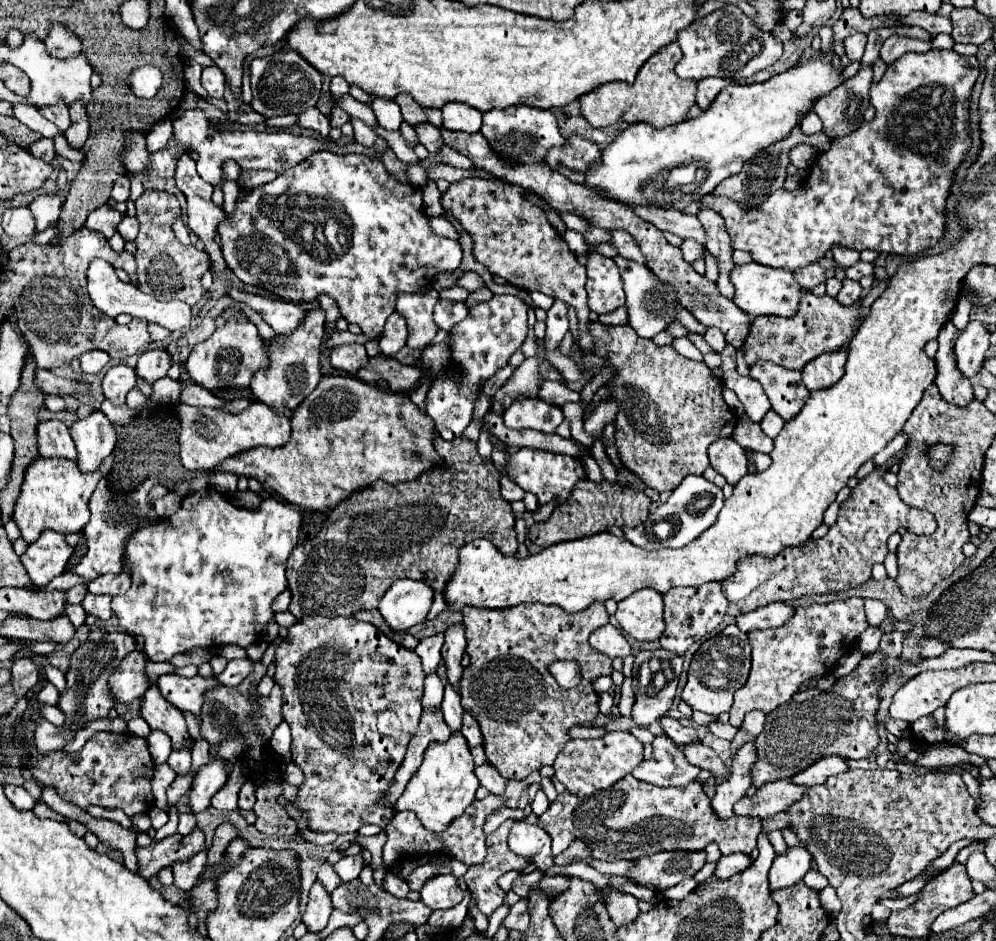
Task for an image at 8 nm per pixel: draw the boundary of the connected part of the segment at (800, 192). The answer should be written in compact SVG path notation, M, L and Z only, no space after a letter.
M931 49L927 53L909 53L903 55L901 59L897 59L895 63L891 63L885 71L885 75L881 77L881 81L871 83L871 105L875 107L875 119L863 123L861 129L853 131L853 135L847 135L845 139L837 139L833 141L831 149L825 153L819 153L817 163L811 167L807 181L797 189L797 191L775 191L775 195L771 195L761 207L757 207L757 211L741 211L741 207L737 207L737 203L729 203L729 199L715 199L713 195L705 195L699 199L699 207L709 207L713 211L717 211L723 219L725 219L725 227L727 233L731 237L731 247L733 249L743 249L749 251L753 261L759 265L767 265L767 267L781 267L781 269L789 269L795 271L799 267L807 267L817 263L821 257L825 257L825 253L831 249L831 245L843 245L843 247L851 247L857 251L863 249L875 249L881 253L897 253L897 255L919 255L923 253L927 247L935 245L941 237L943 237L943 227L945 227L945 201L949 197L949 187L951 187L951 177L953 171L959 167L961 159L965 157L965 151L971 147L969 141L969 97L973 91L973 85L979 77L979 61L977 57L963 57L955 51L945 51L945 49Z

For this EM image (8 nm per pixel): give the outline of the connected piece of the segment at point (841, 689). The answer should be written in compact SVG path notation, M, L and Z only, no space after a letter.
M881 651L867 655L861 659L853 675L839 677L831 689L801 691L789 703L783 703L781 707L777 707L777 711L773 711L773 715L767 717L769 723L765 725L765 729L757 735L759 759L757 759L757 767L753 767L753 777L751 777L753 785L759 789L763 783L793 777L825 755L841 755L845 759L867 759L879 745L875 713L879 709L879 691L881 691L881 681L885 675L883 659L885 655L881 655Z

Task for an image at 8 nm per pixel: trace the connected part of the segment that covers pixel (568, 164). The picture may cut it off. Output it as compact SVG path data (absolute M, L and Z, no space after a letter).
M573 135L567 139L565 147L555 147L549 151L545 161L553 171L559 171L573 183L585 185L585 171L593 163L601 161L601 149L595 143Z

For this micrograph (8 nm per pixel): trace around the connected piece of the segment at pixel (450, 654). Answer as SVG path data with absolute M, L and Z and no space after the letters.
M453 625L445 633L445 645L443 645L443 661L447 667L447 681L449 685L459 691L459 683L463 677L463 667L461 667L461 657L465 653L465 635L463 635L463 625Z

